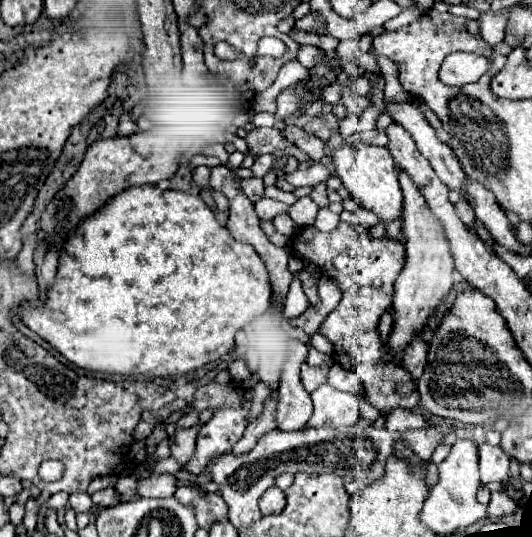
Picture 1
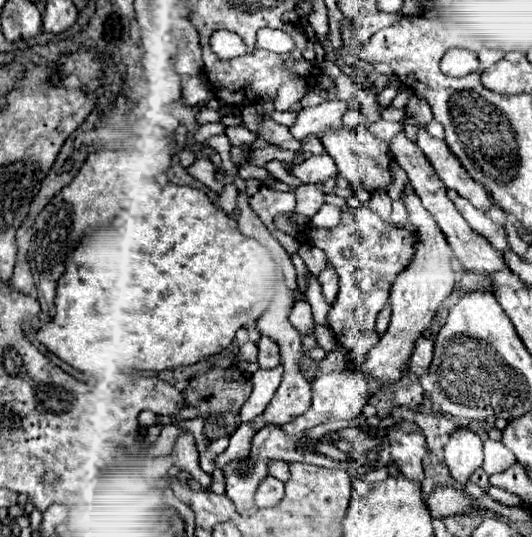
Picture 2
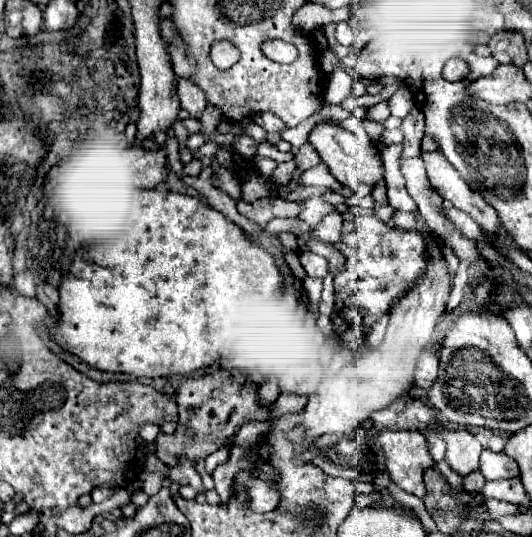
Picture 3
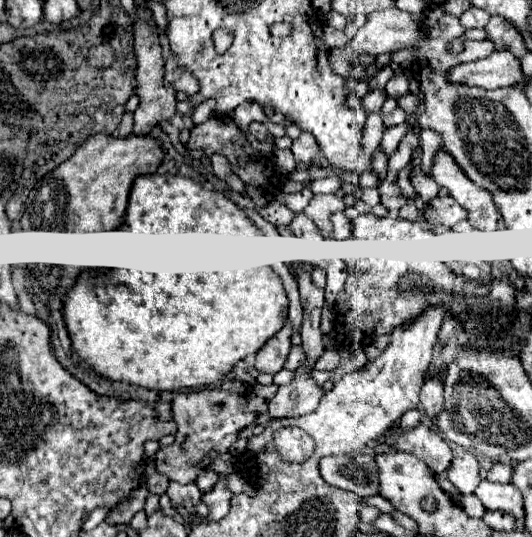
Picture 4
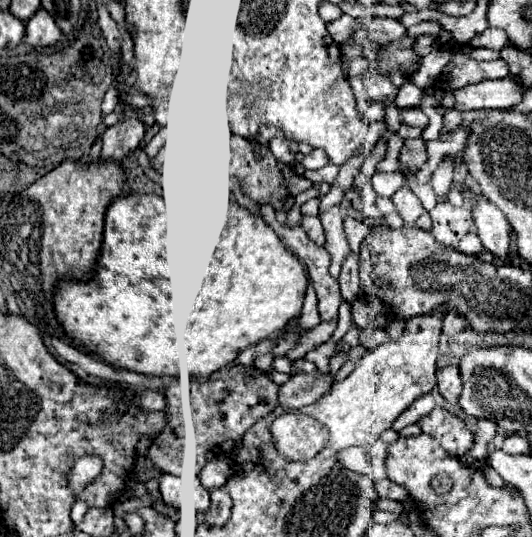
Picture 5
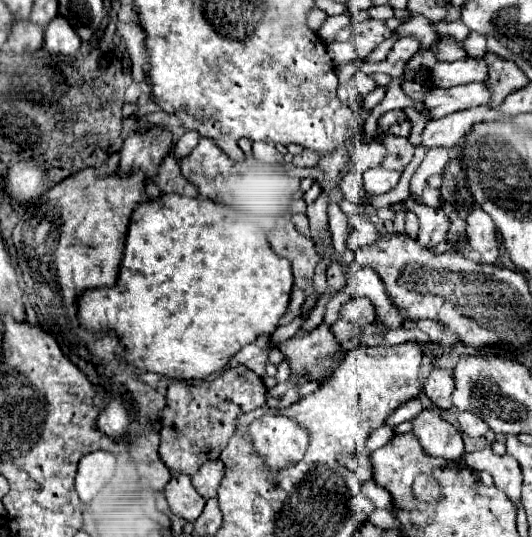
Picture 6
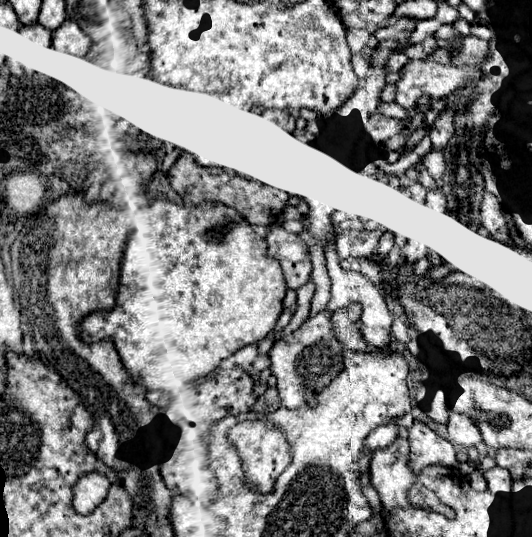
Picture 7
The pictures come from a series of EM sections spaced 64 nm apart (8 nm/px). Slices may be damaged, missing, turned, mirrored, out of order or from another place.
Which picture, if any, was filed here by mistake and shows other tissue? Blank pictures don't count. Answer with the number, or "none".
none

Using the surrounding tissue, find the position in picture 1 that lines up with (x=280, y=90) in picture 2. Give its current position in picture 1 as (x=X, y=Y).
(x=279, y=97)

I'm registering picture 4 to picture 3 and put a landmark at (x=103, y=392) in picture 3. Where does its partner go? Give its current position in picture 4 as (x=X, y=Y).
(x=103, y=404)

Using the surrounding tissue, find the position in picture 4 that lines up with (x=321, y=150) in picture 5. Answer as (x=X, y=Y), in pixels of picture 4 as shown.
(x=311, y=136)

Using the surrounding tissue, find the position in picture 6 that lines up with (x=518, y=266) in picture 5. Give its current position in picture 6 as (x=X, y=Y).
(x=506, y=266)

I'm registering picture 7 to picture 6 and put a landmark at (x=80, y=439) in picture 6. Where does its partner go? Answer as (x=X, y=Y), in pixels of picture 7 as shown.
(x=77, y=457)

